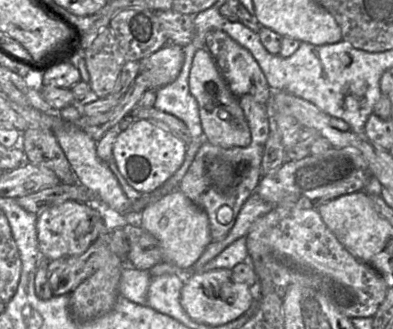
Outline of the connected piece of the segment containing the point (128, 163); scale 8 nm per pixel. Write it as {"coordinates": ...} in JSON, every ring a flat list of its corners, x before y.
{"coordinates":[[135,120,126,130,121,131,114,143,112,155,116,165,126,181,138,192,150,194,158,190,182,166,187,144,162,126,149,120]]}

